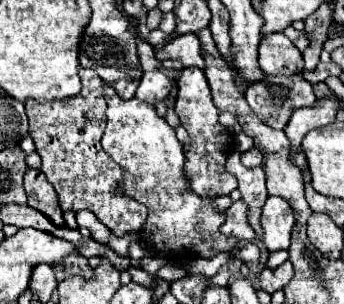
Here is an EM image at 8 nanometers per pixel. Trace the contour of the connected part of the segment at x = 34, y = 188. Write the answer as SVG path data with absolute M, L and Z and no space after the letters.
M27 168L25 172L25 192L29 198L29 206L45 214L55 226L65 226L63 212L57 202L57 194L53 186L47 182L45 174L41 170Z

